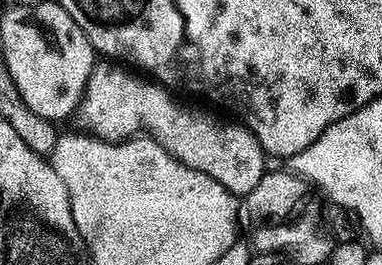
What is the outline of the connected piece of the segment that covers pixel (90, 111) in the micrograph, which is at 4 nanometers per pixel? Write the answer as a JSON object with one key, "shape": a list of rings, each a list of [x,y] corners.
{"shape":[[[101,60],[93,67],[89,83],[85,86],[85,97],[81,100],[79,110],[80,113],[85,113],[85,122],[90,126],[86,127],[93,131],[96,137],[106,140],[124,140],[134,137],[140,131],[137,130],[140,126],[146,126],[149,129],[146,131],[156,138],[157,142],[169,154],[175,156],[185,166],[195,168],[211,176],[213,180],[219,180],[219,184],[223,184],[223,188],[227,188],[235,196],[249,194],[251,188],[255,188],[255,184],[259,184],[259,180],[263,180],[263,176],[267,173],[267,165],[265,166],[267,155],[256,136],[246,126],[241,125],[240,121],[224,122],[223,119],[216,118],[213,114],[192,110],[191,107],[176,102],[172,96],[174,97],[166,87],[156,81],[150,80],[124,65]]]}

